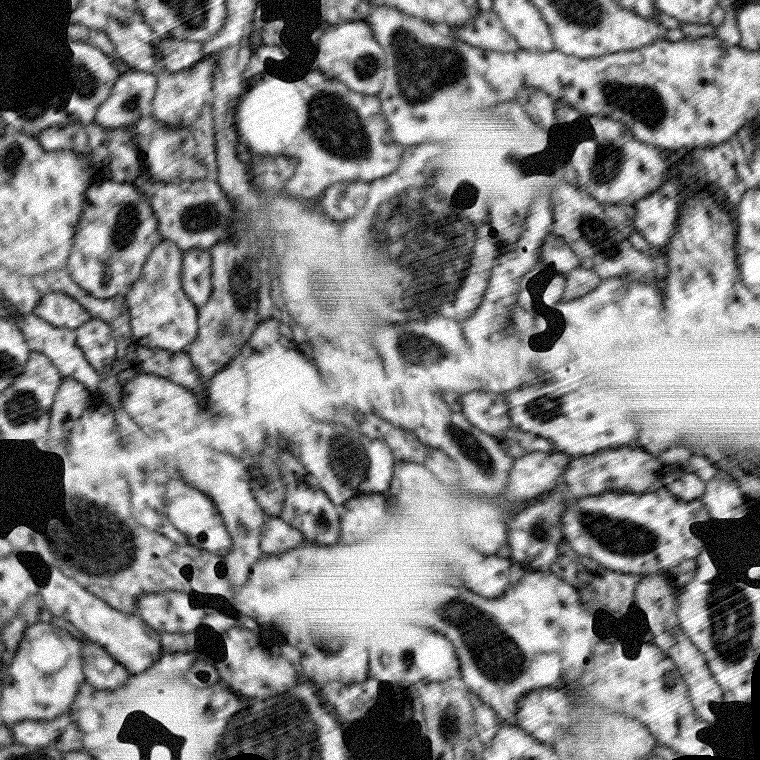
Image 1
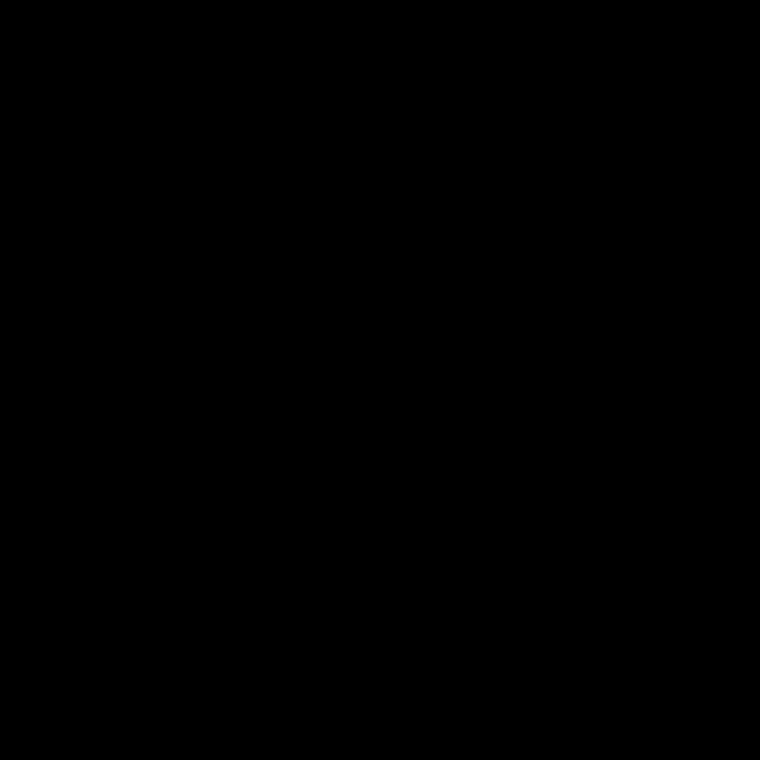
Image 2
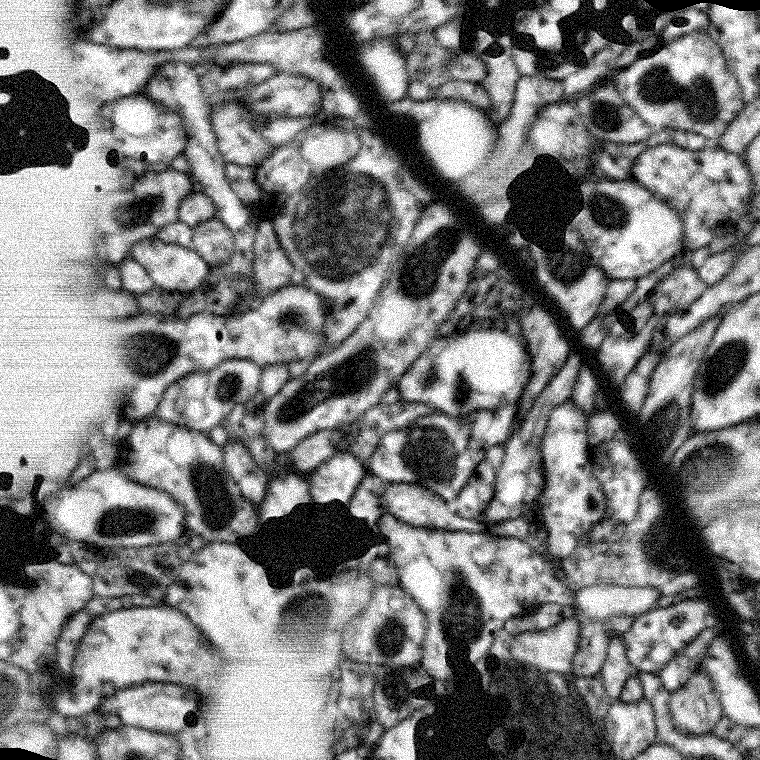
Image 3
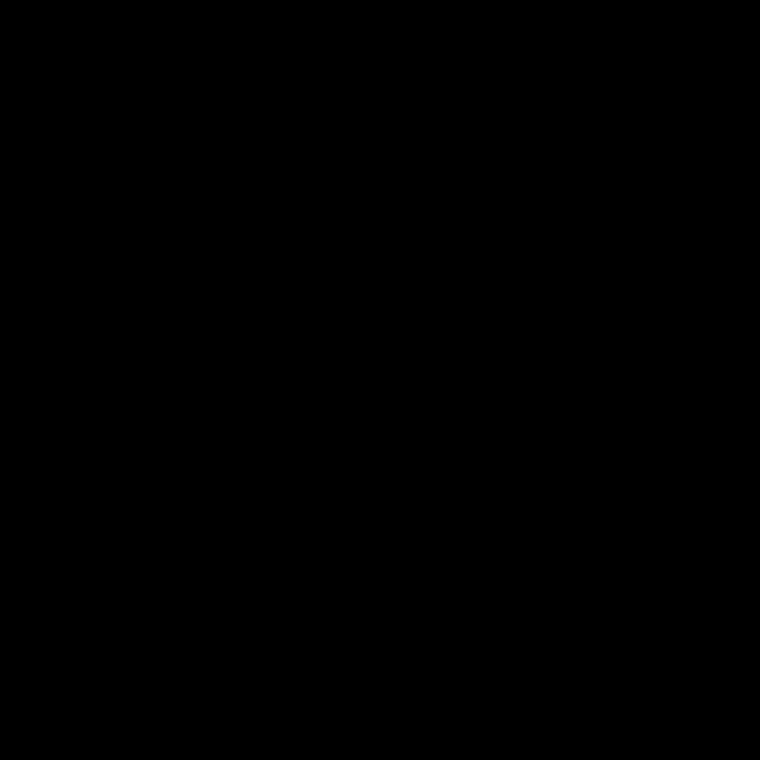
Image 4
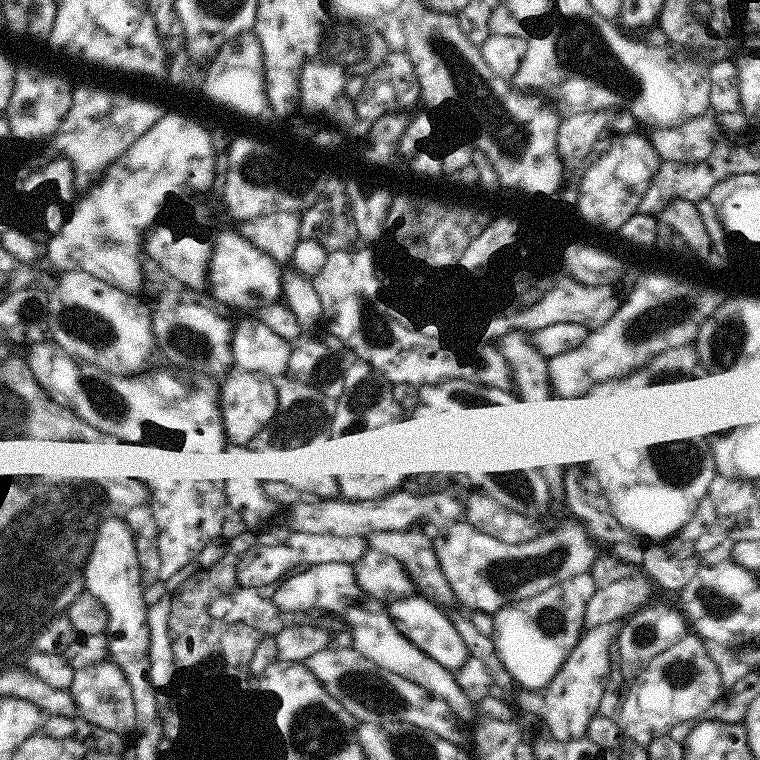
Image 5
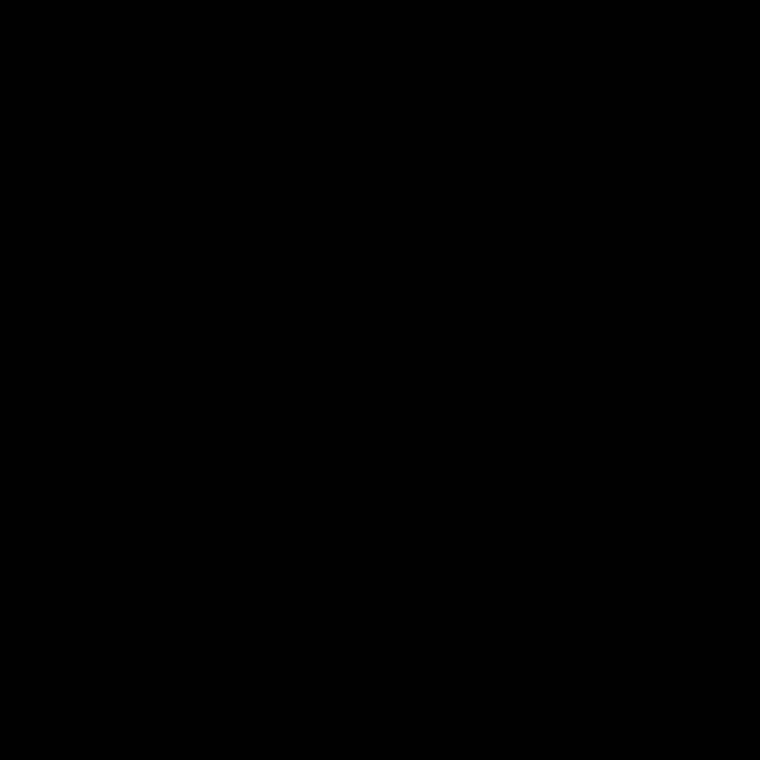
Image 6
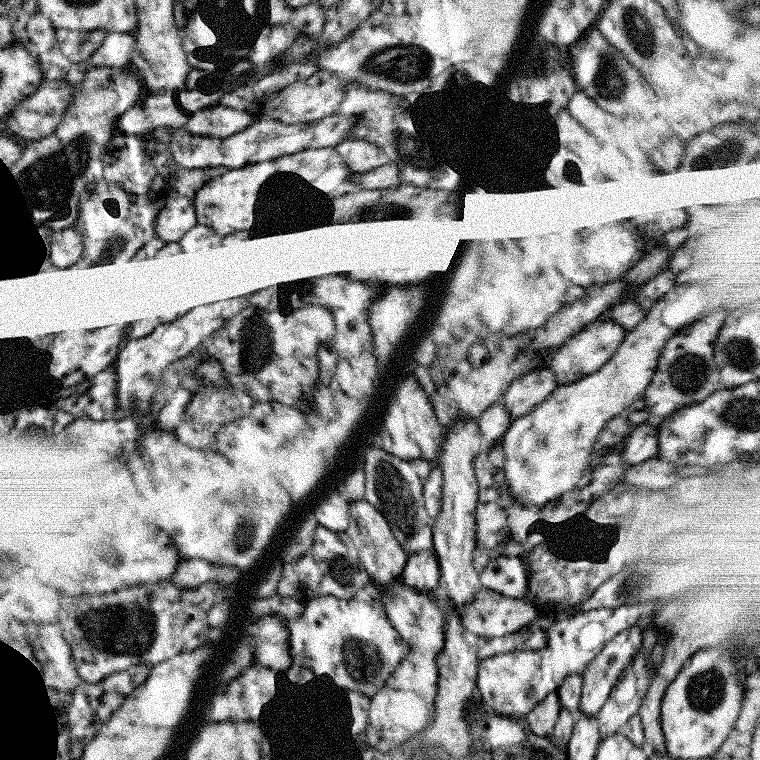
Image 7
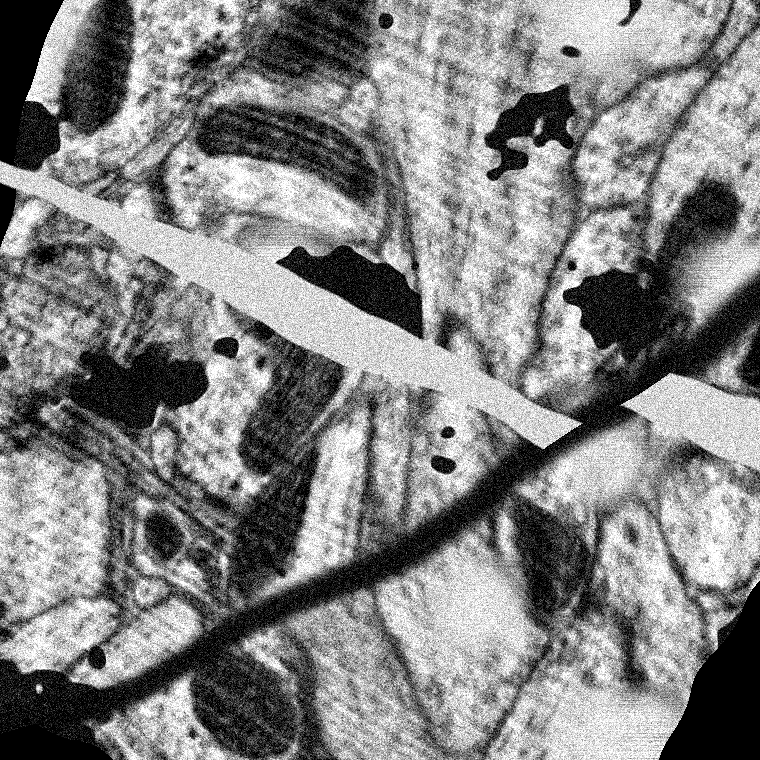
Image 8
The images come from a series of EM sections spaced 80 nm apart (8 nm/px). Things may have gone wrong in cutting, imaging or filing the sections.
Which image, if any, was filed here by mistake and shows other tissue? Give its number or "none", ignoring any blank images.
8

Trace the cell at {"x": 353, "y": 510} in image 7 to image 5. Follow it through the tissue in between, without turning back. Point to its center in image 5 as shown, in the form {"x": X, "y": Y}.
{"x": 247, "y": 402}

